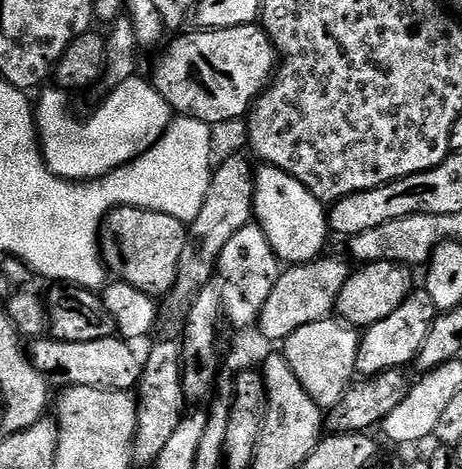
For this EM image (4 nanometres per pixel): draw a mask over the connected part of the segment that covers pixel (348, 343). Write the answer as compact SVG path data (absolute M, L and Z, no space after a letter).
M336 317L311 321L311 325L303 325L303 329L295 329L291 337L283 340L283 354L285 362L289 365L290 373L297 378L299 385L323 409L334 407L345 396L357 375L357 354L361 344L358 332L347 323L342 323Z

